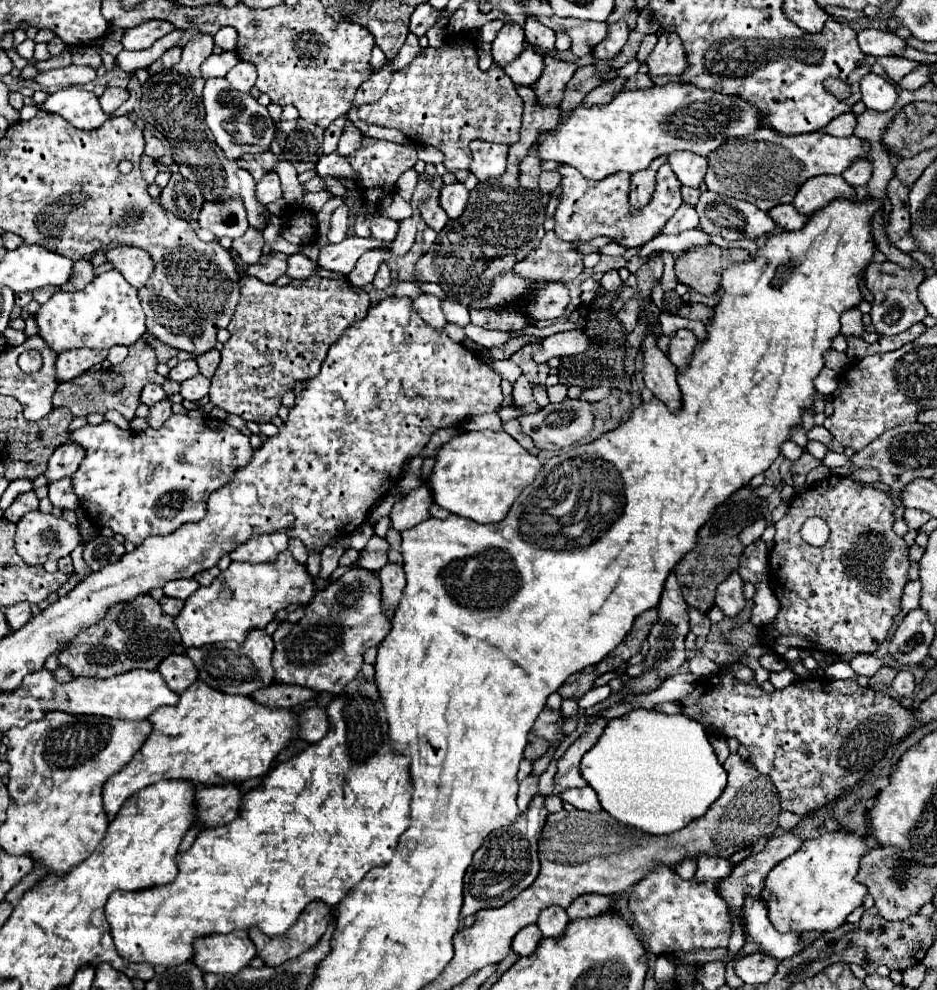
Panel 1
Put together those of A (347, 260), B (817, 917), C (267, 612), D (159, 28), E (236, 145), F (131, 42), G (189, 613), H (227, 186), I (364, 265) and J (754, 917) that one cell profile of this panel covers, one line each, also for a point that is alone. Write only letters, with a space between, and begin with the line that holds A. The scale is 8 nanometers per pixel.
A
B
C G
D F
E
H
I
J

